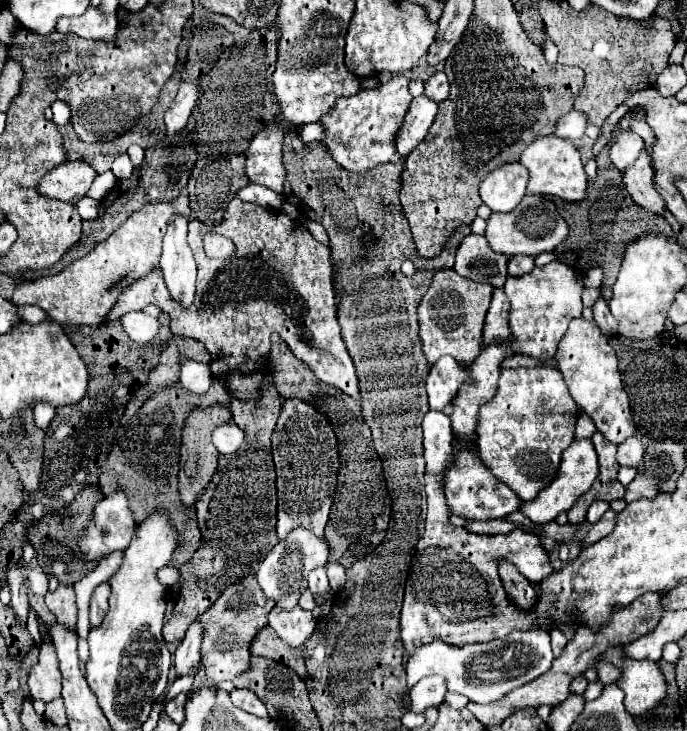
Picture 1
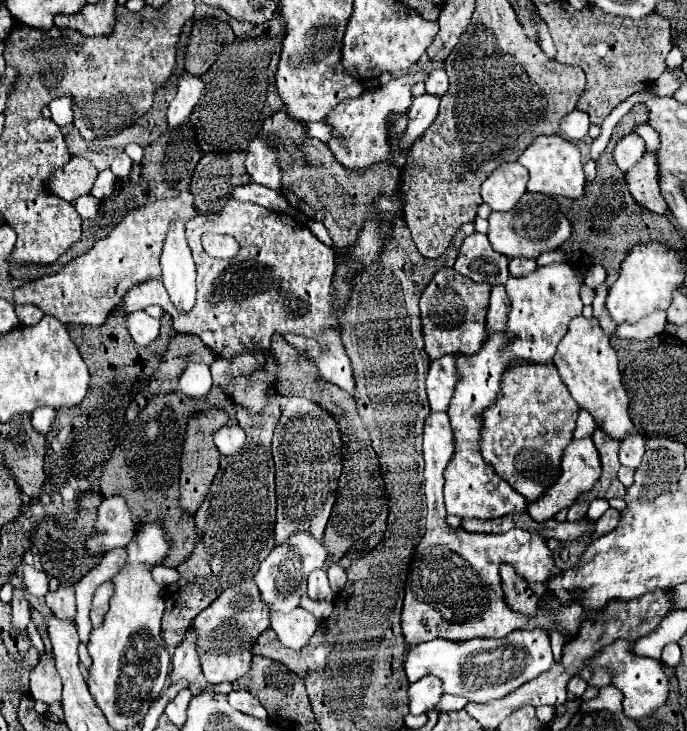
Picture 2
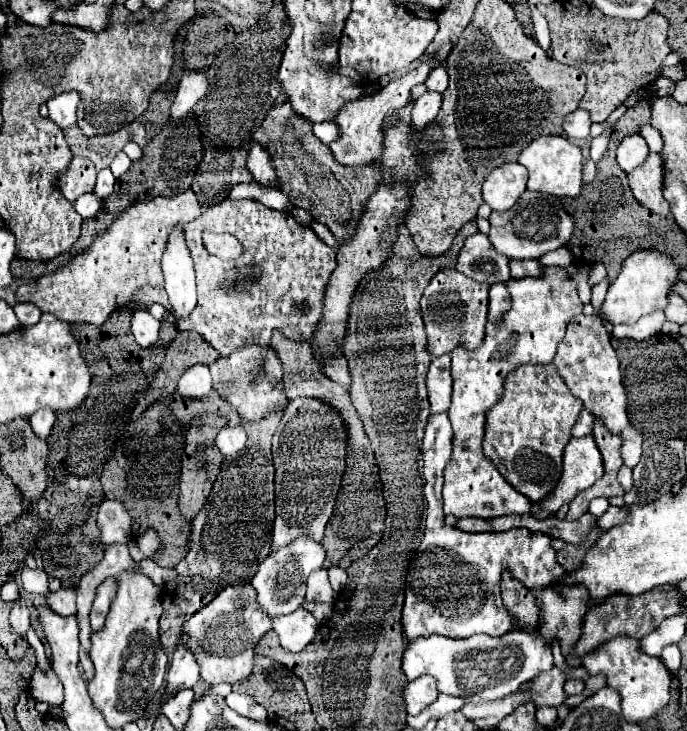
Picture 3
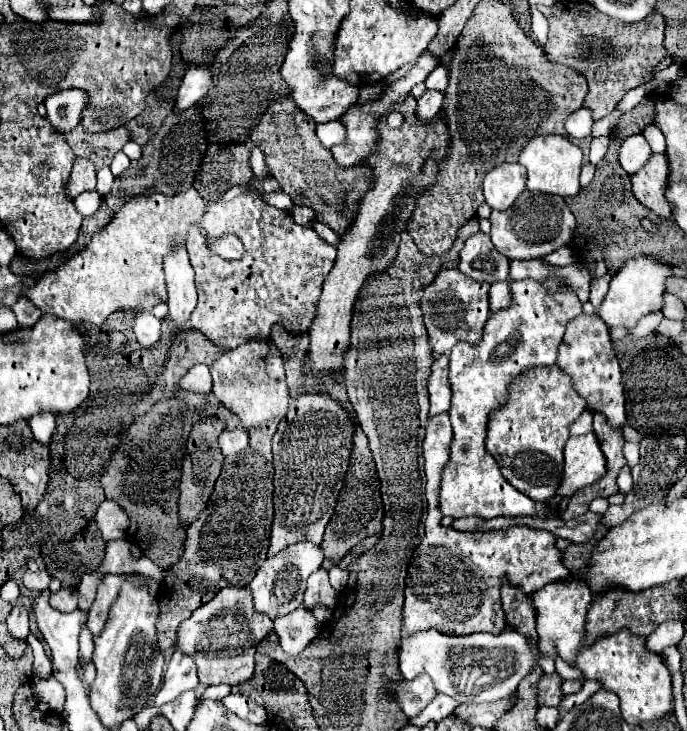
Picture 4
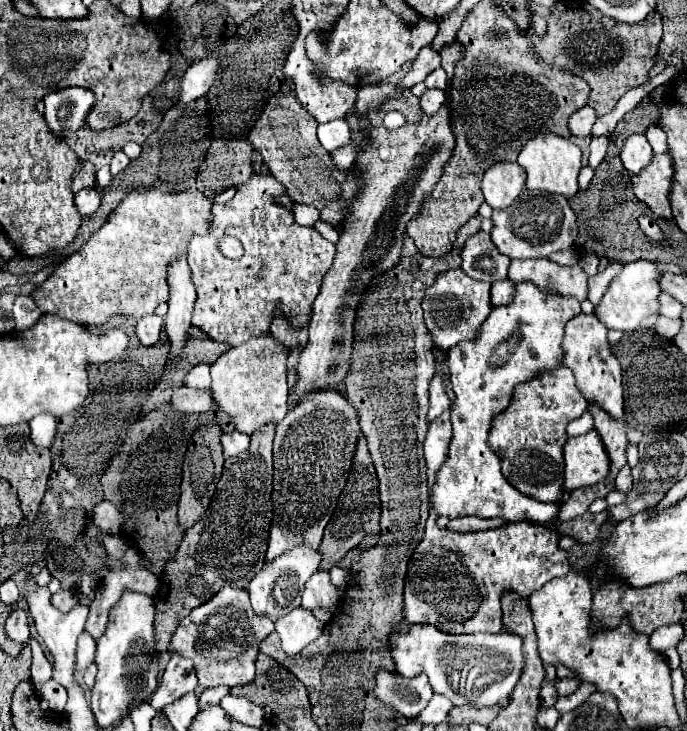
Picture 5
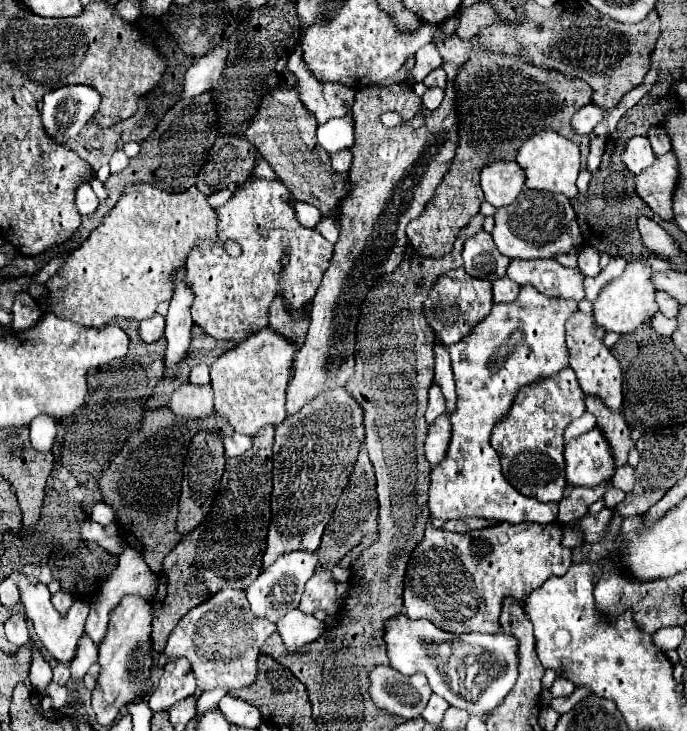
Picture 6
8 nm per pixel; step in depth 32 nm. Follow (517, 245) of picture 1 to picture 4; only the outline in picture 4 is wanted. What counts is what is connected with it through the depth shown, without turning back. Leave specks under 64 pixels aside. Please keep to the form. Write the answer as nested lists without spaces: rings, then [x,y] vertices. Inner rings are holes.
[[[524,190],[512,208],[504,212],[492,210],[490,222],[492,222],[490,240],[494,248],[500,254],[508,256],[510,260],[542,258],[562,246],[570,246],[570,236],[574,236],[574,228],[576,228],[576,220],[562,196],[530,192],[530,190]]]

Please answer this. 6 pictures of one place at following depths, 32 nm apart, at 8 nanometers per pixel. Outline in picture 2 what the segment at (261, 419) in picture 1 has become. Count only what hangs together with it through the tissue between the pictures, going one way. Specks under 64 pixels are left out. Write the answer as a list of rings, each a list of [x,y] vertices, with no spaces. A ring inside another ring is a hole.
[[[272,402],[264,416],[248,416],[242,408],[236,408],[236,420],[246,432],[246,442],[236,454],[220,458],[220,468],[210,484],[210,492],[196,512],[196,550],[178,566],[180,577],[176,585],[166,588],[166,612],[162,618],[162,638],[166,646],[178,646],[198,612],[208,608],[228,586],[252,578],[274,548],[276,494],[270,440],[278,418],[278,402]]]

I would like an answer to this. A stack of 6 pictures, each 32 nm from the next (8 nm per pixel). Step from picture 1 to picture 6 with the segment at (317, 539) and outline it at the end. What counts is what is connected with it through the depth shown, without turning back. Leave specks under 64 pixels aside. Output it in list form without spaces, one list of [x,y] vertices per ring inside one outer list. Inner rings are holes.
[[[296,550],[296,552],[290,552],[290,554],[280,556],[274,564],[270,564],[268,568],[264,568],[260,572],[260,576],[246,590],[254,616],[266,618],[270,622],[278,622],[288,610],[298,608],[300,596],[304,592],[304,584],[314,574],[316,566],[318,566],[318,556],[314,552]]]

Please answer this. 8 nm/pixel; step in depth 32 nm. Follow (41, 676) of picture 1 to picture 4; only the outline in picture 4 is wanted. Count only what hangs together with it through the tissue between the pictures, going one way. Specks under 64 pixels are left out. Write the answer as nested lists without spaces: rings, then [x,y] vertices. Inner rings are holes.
[[[54,676],[50,678],[34,678],[32,692],[38,700],[46,702],[50,710],[60,712],[64,708],[64,688],[60,682],[56,682]]]

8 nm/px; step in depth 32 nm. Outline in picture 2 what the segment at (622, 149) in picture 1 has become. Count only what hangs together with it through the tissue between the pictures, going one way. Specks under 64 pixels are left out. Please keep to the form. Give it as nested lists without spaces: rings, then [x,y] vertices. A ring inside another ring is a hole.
[[[628,134],[628,136],[622,136],[618,140],[618,144],[614,146],[614,162],[618,164],[618,168],[622,172],[628,172],[640,158],[642,154],[646,152],[646,146],[644,146],[644,140],[638,136],[638,134]]]

